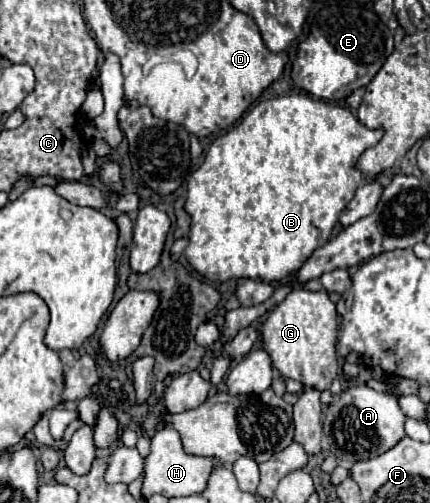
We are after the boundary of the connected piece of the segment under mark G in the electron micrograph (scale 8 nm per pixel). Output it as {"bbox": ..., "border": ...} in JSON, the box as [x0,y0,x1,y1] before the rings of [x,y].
{"bbox":[261,286,339,392],"border":[[[299,286],[293,288],[289,296],[269,312],[261,328],[261,338],[263,348],[281,376],[293,378],[303,386],[313,386],[319,392],[331,388],[331,382],[339,374],[339,364],[335,358],[337,310],[325,290],[309,292]]]}

